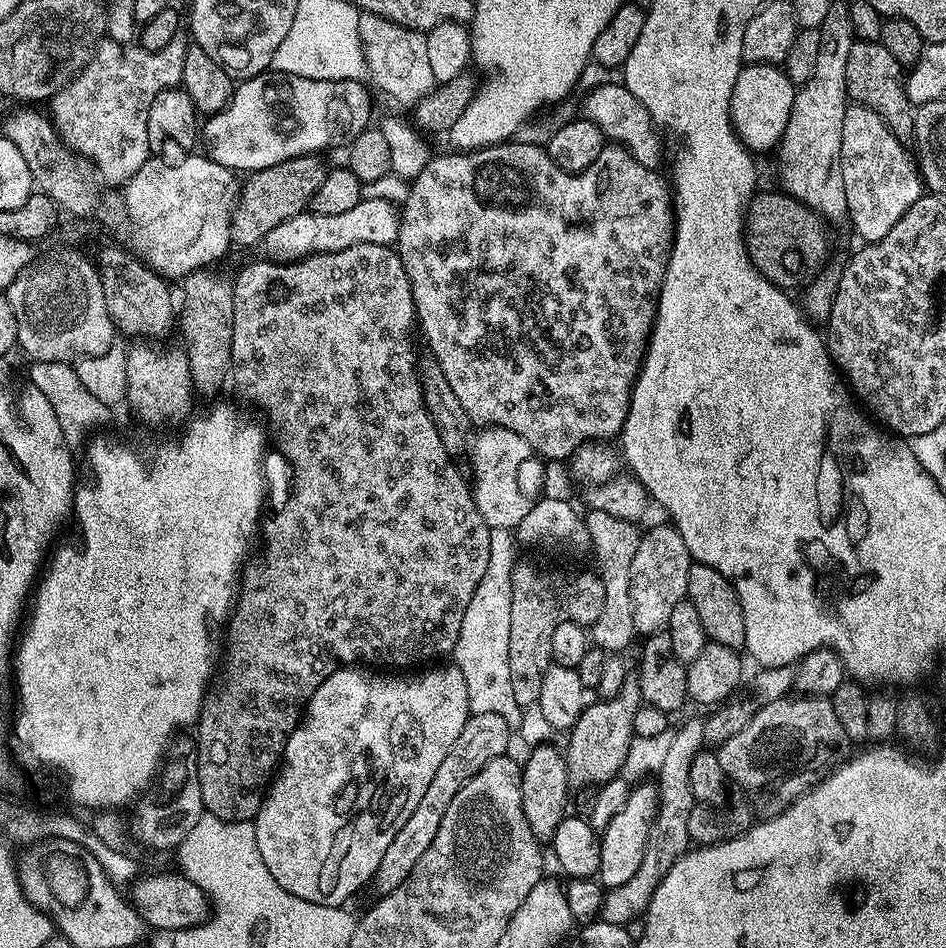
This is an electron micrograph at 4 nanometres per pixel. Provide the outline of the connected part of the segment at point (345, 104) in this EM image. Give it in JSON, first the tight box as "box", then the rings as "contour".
{"box":[202,70,372,174],"contour":[[[265,70],[260,73],[259,76],[249,76],[247,78],[241,79],[239,83],[235,85],[232,98],[228,101],[228,105],[221,110],[221,112],[213,112],[211,115],[207,117],[208,120],[205,122],[203,121],[202,124],[202,152],[203,155],[209,156],[214,162],[218,162],[218,166],[226,166],[227,168],[232,169],[233,172],[237,174],[251,174],[257,172],[258,170],[266,170],[270,166],[278,166],[278,162],[286,162],[290,158],[294,158],[295,156],[310,156],[313,154],[320,154],[323,153],[323,148],[328,148],[331,144],[336,144],[341,140],[341,142],[347,141],[349,138],[356,136],[359,132],[363,130],[363,128],[369,127],[370,120],[368,118],[371,116],[372,112],[372,100],[368,97],[368,92],[366,89],[363,88],[364,84],[361,83],[359,80],[340,80],[340,81],[328,81],[328,80],[315,80],[314,78],[304,78],[298,77],[294,74],[286,73],[283,70]]]}

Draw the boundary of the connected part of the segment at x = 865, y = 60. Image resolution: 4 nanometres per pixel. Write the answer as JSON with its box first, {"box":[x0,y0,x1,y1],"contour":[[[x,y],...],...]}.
{"box":[846,39,916,142],"contour":[[[862,39],[855,41],[853,49],[850,50],[850,60],[846,65],[847,99],[861,104],[864,108],[874,110],[874,114],[884,119],[888,129],[901,142],[907,141],[907,136],[909,139],[916,130],[914,105],[908,101],[904,81],[902,65],[896,61],[894,54],[890,54],[890,50],[886,50],[884,43]]]}

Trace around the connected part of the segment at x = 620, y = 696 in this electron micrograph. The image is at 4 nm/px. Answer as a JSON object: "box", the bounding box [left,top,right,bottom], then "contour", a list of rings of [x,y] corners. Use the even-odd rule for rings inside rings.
{"box":[567,674,642,789],"contour":[[[629,674],[622,682],[618,694],[597,699],[595,702],[585,707],[578,722],[574,722],[574,726],[567,733],[568,783],[573,789],[588,787],[591,789],[593,786],[605,784],[607,780],[615,780],[621,775],[633,738],[634,714],[642,703],[640,681],[635,675]]]}

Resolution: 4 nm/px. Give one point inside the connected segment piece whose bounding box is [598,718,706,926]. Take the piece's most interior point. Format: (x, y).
(668, 840)

